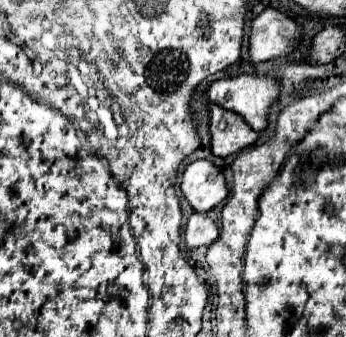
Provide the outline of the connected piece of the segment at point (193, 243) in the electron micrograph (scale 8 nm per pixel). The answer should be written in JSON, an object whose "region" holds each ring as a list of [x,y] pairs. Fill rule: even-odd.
{"region":[[[194,212],[188,218],[186,230],[184,230],[184,240],[190,250],[198,248],[198,246],[210,246],[216,238],[218,238],[218,228],[206,214]]]}

